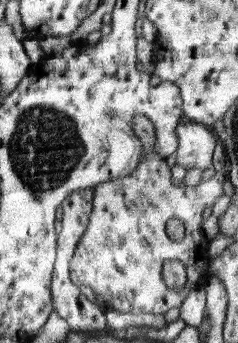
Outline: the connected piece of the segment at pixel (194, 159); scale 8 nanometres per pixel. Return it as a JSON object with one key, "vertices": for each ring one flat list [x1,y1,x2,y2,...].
{"vertices":[[182,120,177,124,177,153,174,153,174,161,185,170,195,167,201,172,210,167,212,151,216,145,214,135,192,121]]}

